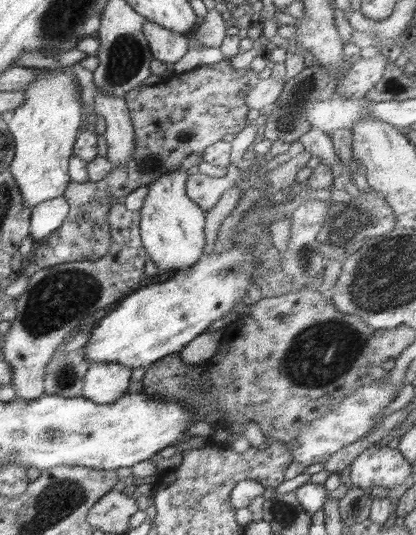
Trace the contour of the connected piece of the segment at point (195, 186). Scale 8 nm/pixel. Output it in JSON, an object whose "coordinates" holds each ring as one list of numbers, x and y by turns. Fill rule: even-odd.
{"coordinates":[[231,164,227,168,227,175,223,177,211,177,207,174,193,174,188,176,185,183,185,192,187,196,208,212,223,196,223,192,229,187,236,186,244,176,249,175,247,170,239,170,235,165]]}

